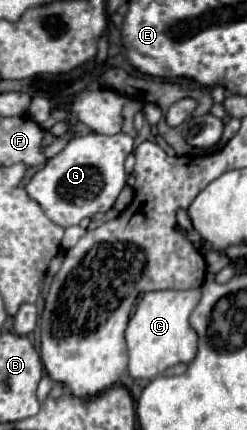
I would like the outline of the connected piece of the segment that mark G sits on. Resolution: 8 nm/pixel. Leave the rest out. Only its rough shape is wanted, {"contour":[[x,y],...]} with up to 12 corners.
{"contour":[[75,137],[27,183],[61,227],[109,211],[133,137]]}

